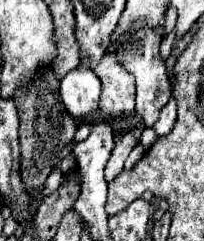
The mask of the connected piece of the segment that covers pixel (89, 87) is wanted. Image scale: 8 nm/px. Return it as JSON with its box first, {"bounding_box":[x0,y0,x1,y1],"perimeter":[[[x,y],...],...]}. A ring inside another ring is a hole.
{"bounding_box":[61,67,101,117],"perimeter":[[[77,67],[65,75],[61,81],[61,99],[65,103],[65,109],[73,117],[89,115],[97,109],[101,95],[101,83],[97,81],[97,75],[87,67]]]}

